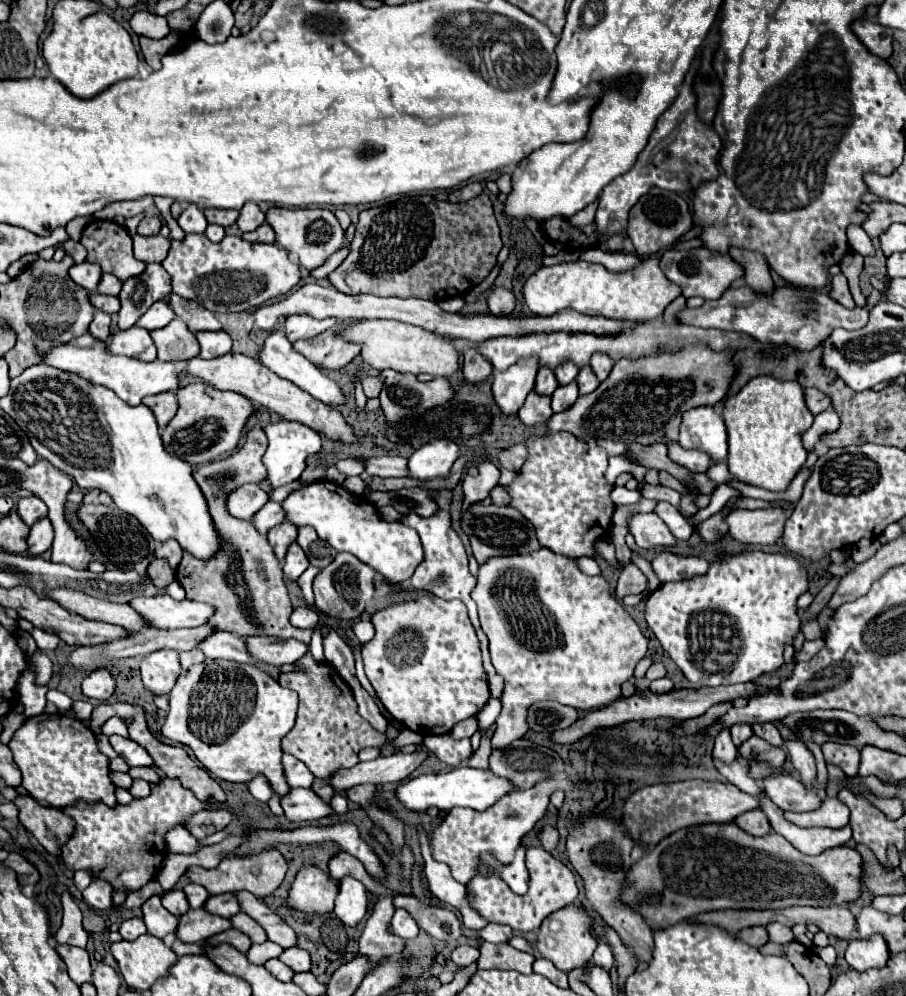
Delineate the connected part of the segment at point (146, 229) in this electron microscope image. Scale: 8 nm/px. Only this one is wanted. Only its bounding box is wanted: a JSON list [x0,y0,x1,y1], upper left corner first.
[137,217,161,235]

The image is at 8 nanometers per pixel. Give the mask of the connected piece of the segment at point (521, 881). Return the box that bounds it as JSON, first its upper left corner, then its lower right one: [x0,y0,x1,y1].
[483,845,529,895]

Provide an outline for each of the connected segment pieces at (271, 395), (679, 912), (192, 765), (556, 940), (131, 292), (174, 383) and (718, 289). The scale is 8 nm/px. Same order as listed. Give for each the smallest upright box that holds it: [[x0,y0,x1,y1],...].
[[185,353,355,443],[621,823,863,929],[103,703,227,805],[535,905,597,973],[119,263,171,329],[43,333,181,405],[661,247,743,299]]

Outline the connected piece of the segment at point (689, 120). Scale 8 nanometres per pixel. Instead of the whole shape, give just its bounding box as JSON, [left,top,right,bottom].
[595,63,721,235]

